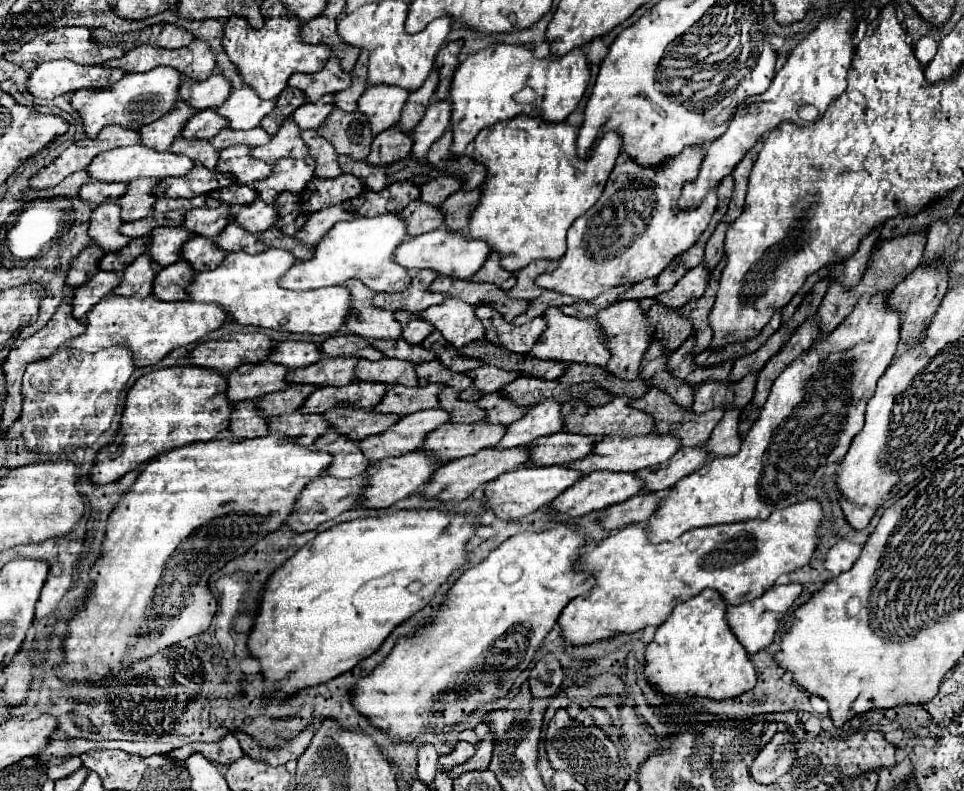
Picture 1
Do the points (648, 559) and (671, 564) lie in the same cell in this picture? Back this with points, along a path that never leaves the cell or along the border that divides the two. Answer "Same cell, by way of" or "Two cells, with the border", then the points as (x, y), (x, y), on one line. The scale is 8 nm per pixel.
Same cell, by way of (659, 566)

